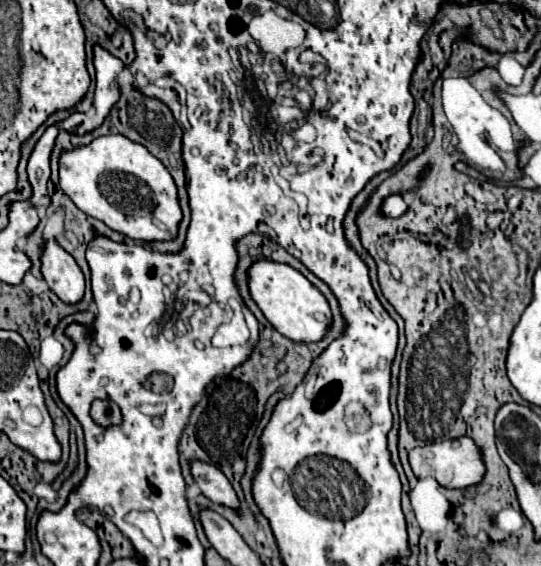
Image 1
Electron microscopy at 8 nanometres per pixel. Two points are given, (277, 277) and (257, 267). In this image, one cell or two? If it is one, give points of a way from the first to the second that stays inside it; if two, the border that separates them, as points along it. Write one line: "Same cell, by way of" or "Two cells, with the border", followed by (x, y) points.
Same cell, by way of (266, 271)

